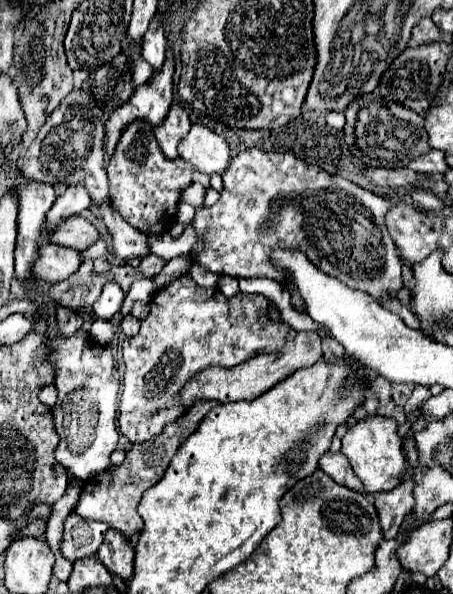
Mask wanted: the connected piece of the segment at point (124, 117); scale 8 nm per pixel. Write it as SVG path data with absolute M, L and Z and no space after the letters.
M170 49L166 51L166 61L164 61L164 67L160 71L154 73L152 81L148 85L142 85L142 87L136 87L136 93L134 97L124 103L120 109L116 109L112 113L112 117L108 119L106 123L106 139L104 139L104 151L112 157L112 151L116 149L116 143L120 139L120 131L124 131L124 127L128 127L128 123L134 123L134 119L144 119L148 123L152 123L152 127L158 127L168 111L170 111L170 105L172 105L172 73L174 73L174 57L170 53Z

